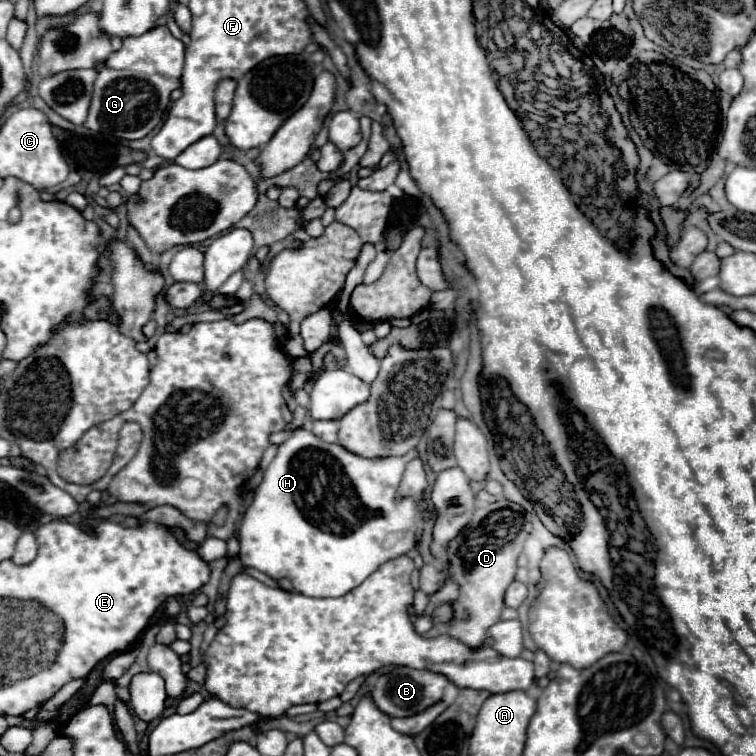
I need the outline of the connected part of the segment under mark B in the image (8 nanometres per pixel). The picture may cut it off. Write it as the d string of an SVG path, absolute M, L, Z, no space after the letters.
M396 668L390 674L378 678L376 688L372 692L374 704L388 716L414 716L430 708L432 704L442 700L442 692L448 686L448 678L430 670L414 670L414 668Z

